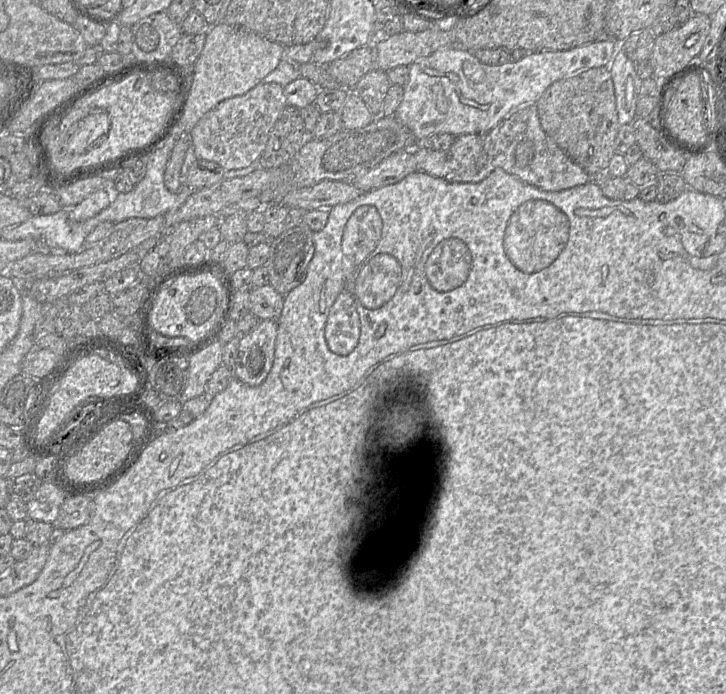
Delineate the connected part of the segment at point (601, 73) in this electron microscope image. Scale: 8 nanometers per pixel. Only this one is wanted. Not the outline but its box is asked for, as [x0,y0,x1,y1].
[536,66,620,175]

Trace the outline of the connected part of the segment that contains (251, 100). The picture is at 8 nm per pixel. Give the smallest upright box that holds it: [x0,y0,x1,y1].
[190,83,287,171]

